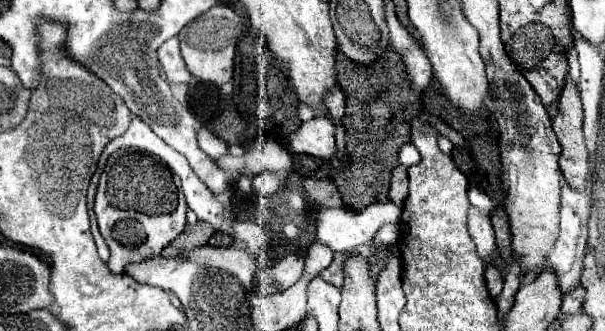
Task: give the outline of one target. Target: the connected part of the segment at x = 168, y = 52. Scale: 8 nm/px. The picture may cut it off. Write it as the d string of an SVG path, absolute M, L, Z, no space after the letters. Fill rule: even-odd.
M172 37L168 41L164 41L158 49L158 59L160 59L160 65L168 77L170 83L188 83L190 81L190 73L184 65L184 59L180 55L180 49L178 49L178 37Z

